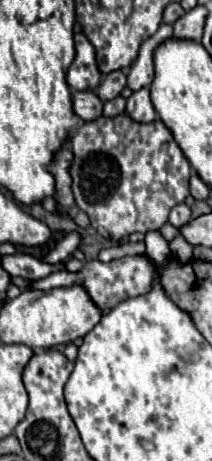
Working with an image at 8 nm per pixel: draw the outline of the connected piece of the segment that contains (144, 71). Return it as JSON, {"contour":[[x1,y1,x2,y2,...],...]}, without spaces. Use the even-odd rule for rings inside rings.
{"contour":[[161,24,159,30,141,44,141,50,139,50,139,58,133,62,133,66,127,70,127,88,137,92,141,88,147,88,151,86,153,82,153,50,163,42,167,40,169,36,173,34,173,26,171,24]]}

